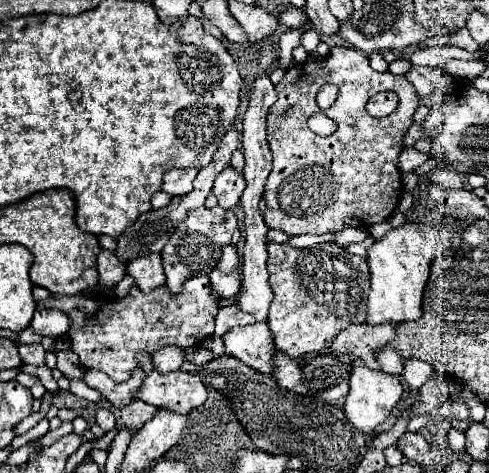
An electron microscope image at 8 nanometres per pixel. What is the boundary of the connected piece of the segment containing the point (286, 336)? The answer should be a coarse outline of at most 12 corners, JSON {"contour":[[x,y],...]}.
{"contour":[[267,244],[267,324],[291,358],[365,322],[369,264]]}

